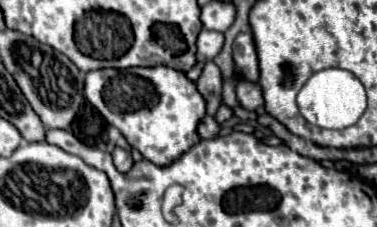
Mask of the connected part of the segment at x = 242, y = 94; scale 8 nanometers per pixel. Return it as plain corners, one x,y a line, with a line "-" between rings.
237,81
235,83
235,95
237,101
243,109
247,111
255,111
257,107
263,105
263,97
261,97
261,87
257,83
249,83
249,81

